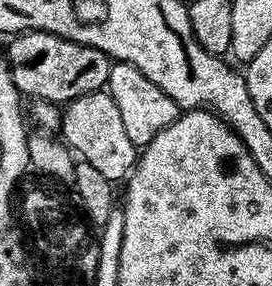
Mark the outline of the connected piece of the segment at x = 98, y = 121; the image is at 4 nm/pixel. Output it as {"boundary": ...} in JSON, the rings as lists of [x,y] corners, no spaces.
{"boundary":[[[106,90],[85,94],[62,109],[61,139],[78,159],[89,162],[89,166],[113,182],[126,181],[135,166],[136,146],[129,142],[125,126],[121,123],[121,114],[117,110],[117,102],[113,102]]]}

